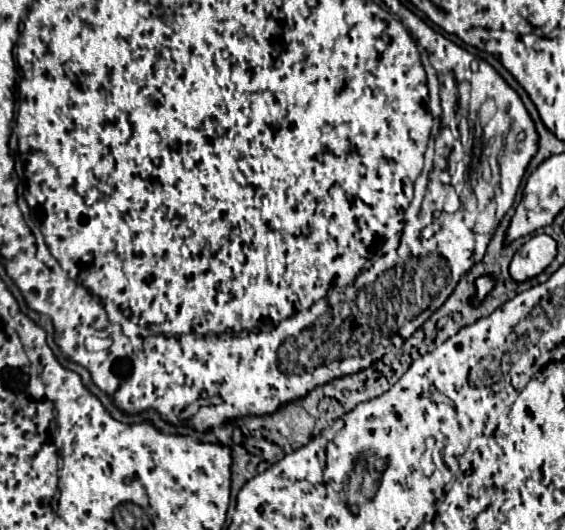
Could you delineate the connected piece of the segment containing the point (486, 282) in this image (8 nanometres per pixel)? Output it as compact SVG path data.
M488 275L478 277L478 279L476 279L476 289L478 289L478 293L476 293L476 303L480 303L480 301L486 297L486 293L492 289L492 277L488 277Z

